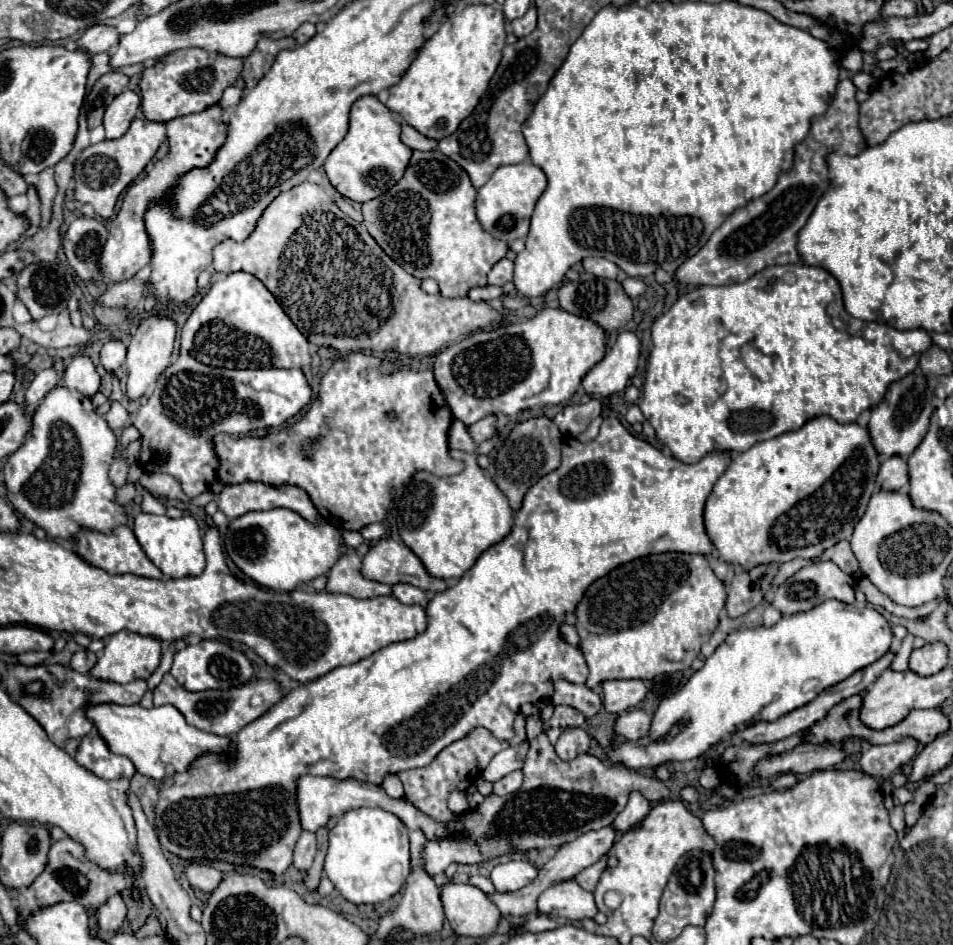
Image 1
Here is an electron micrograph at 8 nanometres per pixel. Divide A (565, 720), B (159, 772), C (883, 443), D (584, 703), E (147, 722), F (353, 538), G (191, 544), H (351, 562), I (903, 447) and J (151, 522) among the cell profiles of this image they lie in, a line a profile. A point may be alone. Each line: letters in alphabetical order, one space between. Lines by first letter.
A
B E
C I
D
F
G J
H

